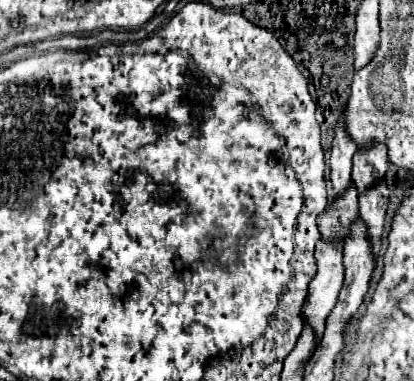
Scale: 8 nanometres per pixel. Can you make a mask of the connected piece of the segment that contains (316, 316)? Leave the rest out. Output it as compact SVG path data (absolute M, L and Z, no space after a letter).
M320 240L314 252L314 258L316 258L318 272L308 284L306 302L302 306L302 318L314 330L314 336L316 336L314 350L316 350L326 328L326 318L336 306L338 292L342 288L342 278L344 278L342 246L330 246L328 242Z

